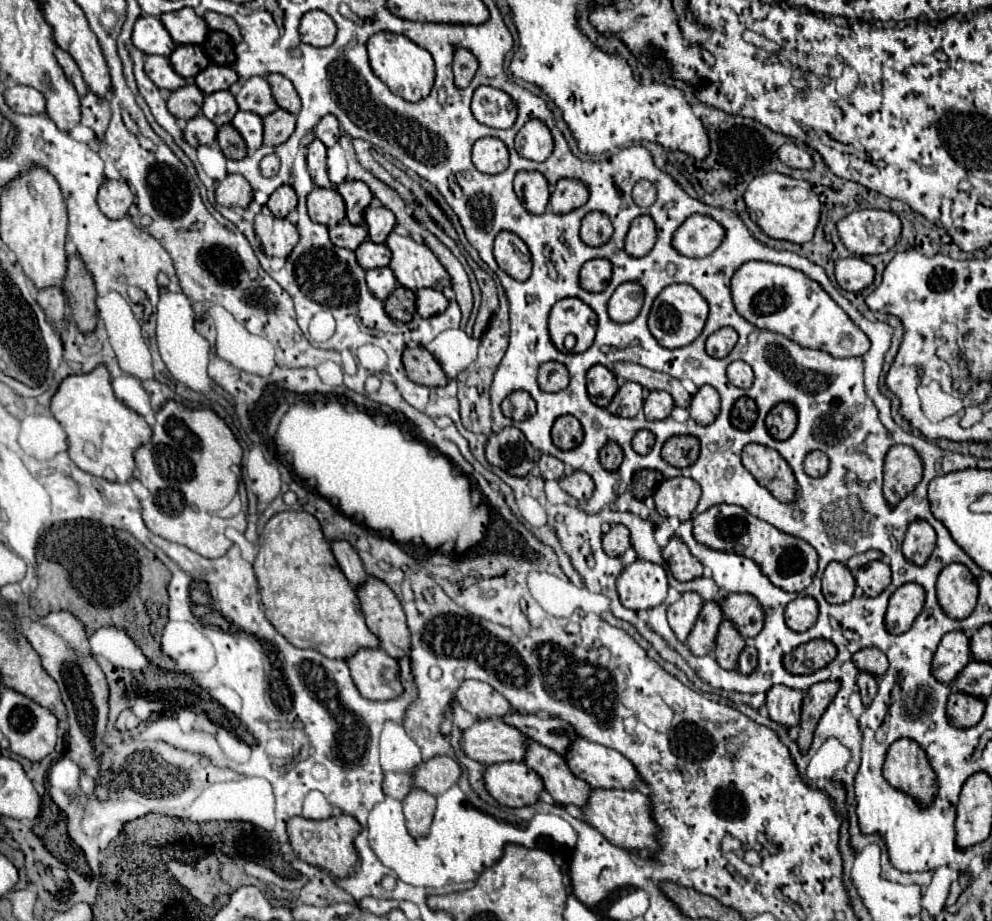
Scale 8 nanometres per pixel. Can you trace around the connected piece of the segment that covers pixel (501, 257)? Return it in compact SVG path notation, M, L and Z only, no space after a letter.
M500 232L494 240L494 258L498 266L518 282L530 278L532 256L528 246L512 232Z

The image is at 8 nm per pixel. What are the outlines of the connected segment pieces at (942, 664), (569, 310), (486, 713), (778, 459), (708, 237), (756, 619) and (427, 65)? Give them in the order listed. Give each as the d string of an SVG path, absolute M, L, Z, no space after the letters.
M950 632L942 638L934 660L932 674L938 682L950 686L958 672L970 662L970 642L964 632Z
M564 298L552 308L548 330L550 340L560 352L566 352L562 342L568 334L576 336L576 346L572 352L586 352L596 336L596 314L578 298Z
M464 680L456 690L456 700L478 720L500 718L510 712L510 702L490 684L480 680Z
M748 444L742 452L744 468L780 502L794 500L796 480L786 460L772 448L762 444Z
M694 214L684 220L684 224L674 232L674 248L682 256L702 258L714 252L724 240L726 230L710 216Z
M728 594L720 604L720 610L744 638L754 638L764 626L764 612L750 594Z
M378 32L370 36L366 42L368 48L368 58L372 72L400 98L408 102L418 102L426 98L434 86L434 60L430 52L408 40L406 36L392 34L392 32Z

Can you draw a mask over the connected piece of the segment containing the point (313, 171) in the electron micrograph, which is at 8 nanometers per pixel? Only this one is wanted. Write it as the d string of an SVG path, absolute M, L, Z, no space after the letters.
M314 138L306 148L306 156L308 156L308 172L312 180L320 188L332 188L332 182L328 180L328 170L326 170L326 146L318 138Z

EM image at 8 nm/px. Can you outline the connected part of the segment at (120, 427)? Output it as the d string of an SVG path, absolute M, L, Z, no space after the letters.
M98 366L90 374L68 376L54 394L50 410L68 434L68 454L80 470L100 478L112 474L114 482L134 478L134 452L150 442L152 428L140 414L116 400L106 366Z

